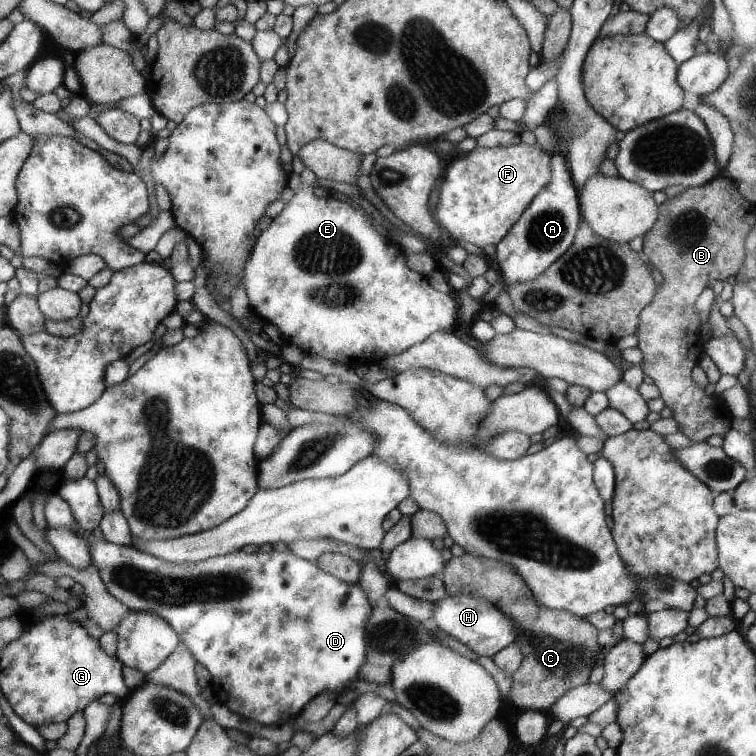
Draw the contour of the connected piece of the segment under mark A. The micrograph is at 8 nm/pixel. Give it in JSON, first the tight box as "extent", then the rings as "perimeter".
{"extent":[497,153,580,286],"perimeter":[[[553,153],[550,158],[550,182],[534,197],[532,204],[522,213],[520,220],[508,236],[497,244],[497,261],[505,286],[514,283],[526,283],[541,276],[554,261],[568,252],[577,234],[580,222],[578,193],[570,174],[567,157],[562,153]]]}

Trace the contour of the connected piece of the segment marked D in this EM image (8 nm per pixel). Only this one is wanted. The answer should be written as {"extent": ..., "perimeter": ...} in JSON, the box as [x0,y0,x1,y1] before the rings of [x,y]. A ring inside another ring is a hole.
{"extent":[44,491,373,725],"perimeter":[[[53,491],[47,496],[44,505],[45,517],[48,527],[59,529],[70,529],[82,535],[84,540],[87,540],[90,547],[91,562],[98,569],[101,579],[104,581],[106,588],[112,596],[115,596],[122,604],[125,604],[131,611],[140,611],[152,613],[163,618],[174,630],[179,634],[181,643],[186,645],[190,654],[200,662],[213,678],[215,687],[215,695],[219,698],[218,702],[221,705],[227,706],[232,712],[255,718],[258,722],[264,725],[282,724],[292,722],[304,712],[304,706],[312,700],[320,692],[325,690],[334,691],[336,695],[340,694],[347,684],[360,675],[360,670],[368,660],[368,650],[366,650],[366,626],[369,622],[370,615],[373,613],[373,604],[368,598],[368,592],[364,590],[358,583],[346,583],[338,577],[331,575],[329,572],[322,571],[315,561],[307,561],[306,559],[298,558],[284,548],[276,547],[270,554],[264,552],[245,553],[237,550],[225,555],[207,558],[205,561],[197,563],[173,563],[164,560],[163,558],[155,557],[154,555],[143,553],[132,547],[117,545],[106,540],[98,540],[92,535],[92,531],[87,531],[74,518],[69,502],[61,497],[56,491]]]}

